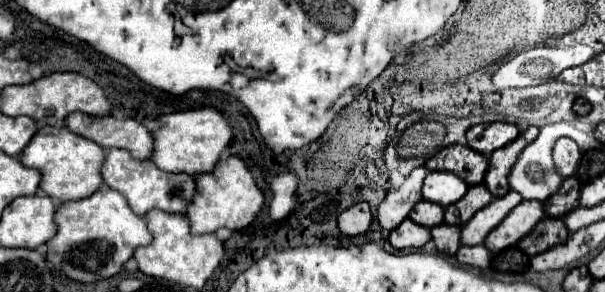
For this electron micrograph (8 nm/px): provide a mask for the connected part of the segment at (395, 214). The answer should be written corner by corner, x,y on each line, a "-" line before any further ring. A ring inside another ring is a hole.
420,166
412,170
412,174
404,180
404,184
398,190
386,194
386,198
378,206
378,222
382,228
394,230
396,226
400,226
402,220
408,218
408,214
412,212
412,206
416,206
416,202
422,200
420,190
426,174
428,170

